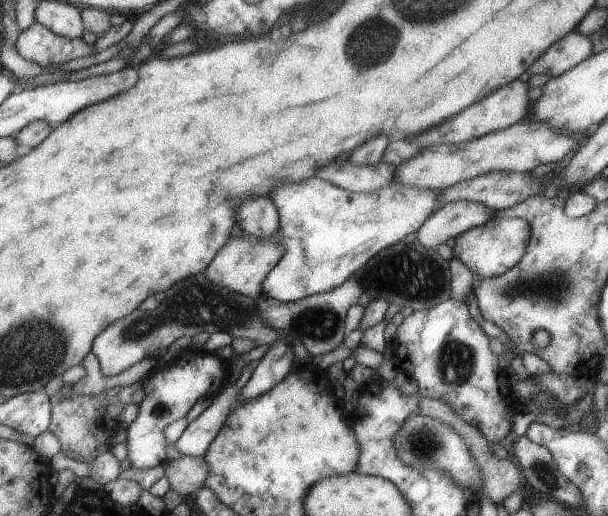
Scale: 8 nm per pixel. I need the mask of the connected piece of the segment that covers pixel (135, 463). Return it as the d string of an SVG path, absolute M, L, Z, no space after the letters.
M189 349L178 353L177 357L167 363L157 366L140 384L145 395L138 403L135 419L125 426L126 457L130 460L130 467L147 469L164 465L165 437L163 427L172 421L177 421L187 415L197 399L210 400L227 384L228 367L226 361L215 354Z

